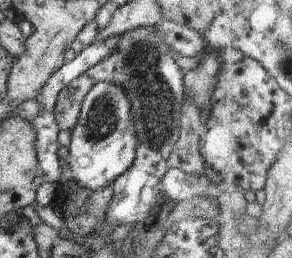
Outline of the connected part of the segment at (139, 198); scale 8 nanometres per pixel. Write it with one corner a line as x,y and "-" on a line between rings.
137,27
125,31
119,36
116,49
84,72
95,83
110,82
125,91
138,140
131,166
116,176
111,184
112,197
105,210
105,218
110,226
143,222
149,213
158,209
157,200
162,192
161,177
169,168
167,159
178,139
184,75
170,56
171,48
154,34
155,27

